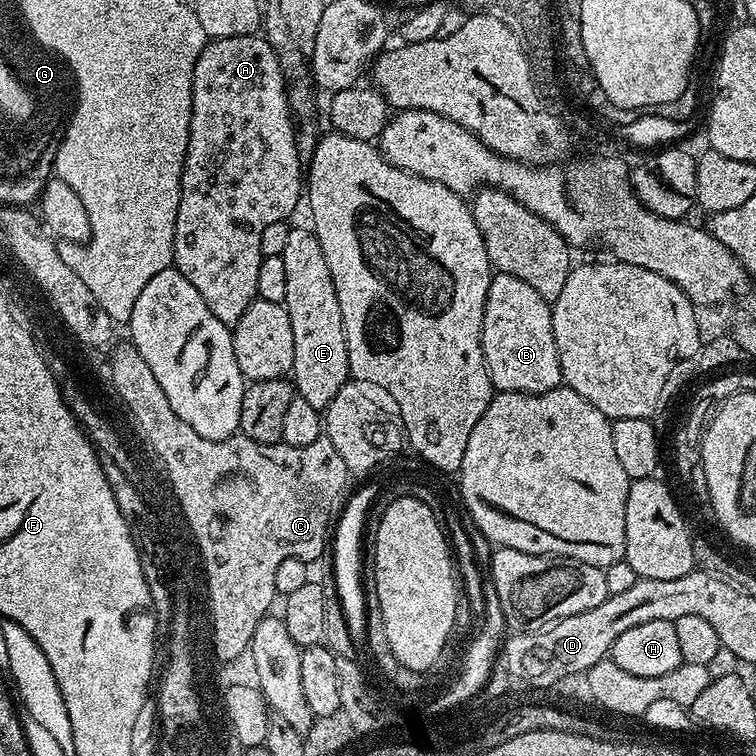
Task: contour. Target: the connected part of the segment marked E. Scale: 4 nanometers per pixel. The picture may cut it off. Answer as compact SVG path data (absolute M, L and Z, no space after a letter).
M289 227L283 258L286 262L283 305L290 314L290 330L294 330L294 366L290 379L295 395L306 398L310 406L323 410L334 402L334 394L338 394L350 379L342 306L338 306L338 294L334 294L334 278L330 278L326 254L322 254L322 246L311 227Z

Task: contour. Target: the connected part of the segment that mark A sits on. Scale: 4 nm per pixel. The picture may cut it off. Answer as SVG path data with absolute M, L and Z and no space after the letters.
M255 34L250 36L222 37L209 39L194 62L192 75L192 109L190 110L190 126L188 127L188 153L184 155L184 169L180 179L180 205L174 226L174 246L172 247L172 264L202 294L206 306L214 313L218 322L235 326L238 318L246 312L246 306L257 299L258 266L260 265L260 239L262 230L270 226L270 222L287 221L288 215L296 208L296 203L302 200L302 165L296 149L296 133L292 112L288 108L288 94L284 83L284 75L280 69L278 58L270 46L267 35Z

